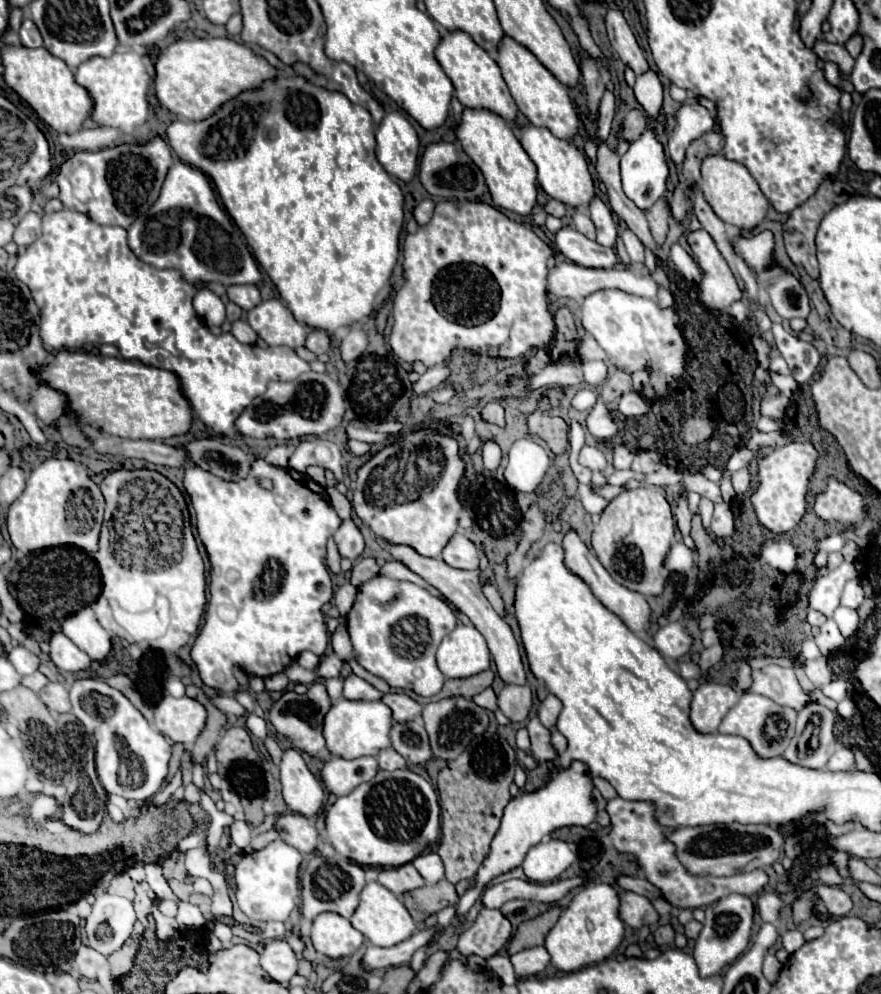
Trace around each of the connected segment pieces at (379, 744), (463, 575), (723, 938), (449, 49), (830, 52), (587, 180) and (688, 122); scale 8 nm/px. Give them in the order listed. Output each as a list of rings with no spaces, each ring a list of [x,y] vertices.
[[[338,700],[326,714],[324,736],[332,756],[378,756],[380,750],[390,746],[392,710],[384,702],[362,702],[362,700]]]
[[[380,540],[378,542],[394,556],[394,560],[402,562],[404,566],[408,566],[412,572],[416,572],[420,578],[424,578],[430,586],[438,588],[462,614],[466,614],[472,624],[478,628],[478,632],[486,638],[488,642],[488,648],[490,648],[490,654],[496,662],[496,670],[498,670],[498,676],[504,680],[504,682],[510,682],[510,684],[526,684],[526,674],[524,674],[524,666],[522,666],[522,658],[520,658],[520,652],[518,652],[518,644],[516,644],[516,638],[510,630],[510,626],[494,612],[494,608],[490,606],[490,602],[486,600],[486,596],[482,594],[482,584],[480,584],[480,570],[458,570],[458,568],[450,568],[444,560],[440,558],[426,558],[426,556],[420,556],[414,548],[406,546],[406,544],[392,544],[392,542],[386,542],[386,540]]]
[[[728,894],[718,902],[706,906],[706,920],[700,936],[696,938],[694,960],[700,968],[700,976],[714,976],[724,970],[724,966],[732,964],[750,944],[752,926],[754,926],[754,904],[744,894]]]
[[[462,30],[444,32],[442,40],[438,42],[438,46],[434,50],[434,56],[436,56],[438,64],[442,66],[442,70],[446,72],[446,76],[452,80],[456,96],[462,102],[462,106],[486,108],[486,110],[492,110],[498,116],[506,118],[508,122],[516,120],[518,108],[514,104],[514,98],[508,92],[508,86],[502,78],[502,72],[500,72],[496,60],[484,48],[480,48],[468,32],[462,32]]]
[[[818,39],[813,46],[813,51],[824,60],[824,62],[836,62],[838,68],[848,76],[854,66],[854,58],[846,52],[844,46],[832,43],[825,43]]]
[[[526,124],[520,128],[520,144],[526,150],[526,154],[530,156],[530,160],[536,164],[538,184],[542,186],[542,190],[548,196],[564,202],[566,206],[576,208],[576,206],[588,204],[590,196],[596,194],[592,176],[588,172],[588,162],[570,140],[556,138],[548,128]]]
[[[682,104],[682,108],[678,110],[678,124],[676,130],[672,132],[672,136],[668,138],[668,158],[674,164],[674,168],[680,172],[682,162],[684,162],[684,154],[686,154],[686,146],[702,136],[704,132],[710,132],[714,128],[714,118],[712,114],[700,106],[700,104]]]

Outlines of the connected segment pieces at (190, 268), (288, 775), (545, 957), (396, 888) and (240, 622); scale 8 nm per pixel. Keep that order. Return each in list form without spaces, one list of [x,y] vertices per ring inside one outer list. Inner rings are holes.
[[[174,162],[150,212],[128,228],[128,246],[138,260],[154,268],[174,268],[186,282],[200,280],[232,286],[256,284],[262,278],[236,224],[220,208],[208,178],[184,162]]]
[[[290,748],[284,752],[280,762],[282,792],[288,808],[306,818],[316,816],[324,804],[324,788],[318,778],[306,768],[304,758],[298,750]]]
[[[536,946],[536,948],[522,950],[518,954],[512,954],[510,962],[512,962],[512,966],[520,978],[528,978],[528,976],[542,972],[548,966],[550,954],[546,952],[544,946]]]
[[[402,864],[398,868],[382,868],[378,872],[378,882],[398,896],[402,892],[410,892],[426,884],[424,878],[418,874],[418,870],[412,864]]]
[[[256,458],[248,476],[238,482],[226,482],[200,466],[190,466],[184,476],[184,488],[196,510],[198,534],[212,566],[206,622],[192,646],[192,660],[196,662],[204,684],[222,694],[232,694],[238,690],[232,666],[240,666],[252,676],[266,678],[288,668],[304,650],[324,656],[328,628],[320,608],[324,602],[332,600],[332,582],[324,556],[332,524],[340,524],[338,514],[328,502],[326,490],[306,474],[272,466],[264,458]],[[258,476],[270,476],[274,490],[260,488]]]

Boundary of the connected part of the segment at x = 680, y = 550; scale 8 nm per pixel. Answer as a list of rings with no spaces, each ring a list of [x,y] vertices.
[[[674,542],[664,558],[664,568],[668,572],[684,572],[694,566],[694,554],[684,546],[684,542]]]

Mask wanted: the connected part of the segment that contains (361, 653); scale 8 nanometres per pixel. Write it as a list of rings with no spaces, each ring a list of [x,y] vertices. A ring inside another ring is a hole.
[[[374,576],[358,588],[352,610],[346,616],[356,660],[370,674],[386,680],[392,688],[414,690],[420,696],[434,696],[444,684],[444,674],[436,666],[436,650],[452,630],[450,608],[432,598],[426,588],[412,582],[398,582]]]

